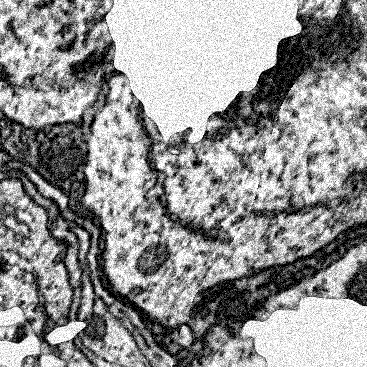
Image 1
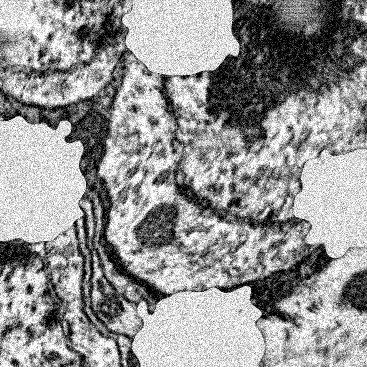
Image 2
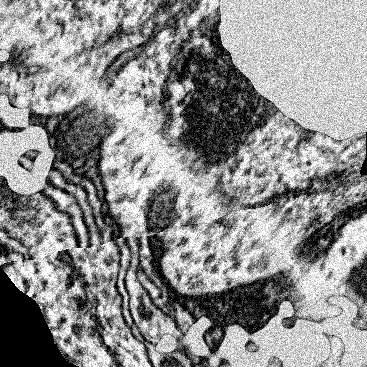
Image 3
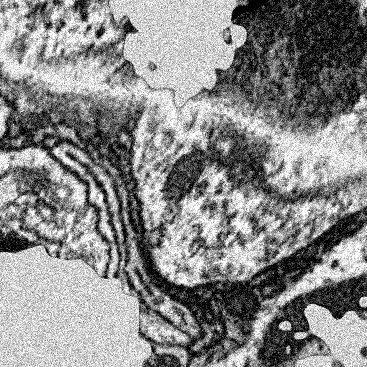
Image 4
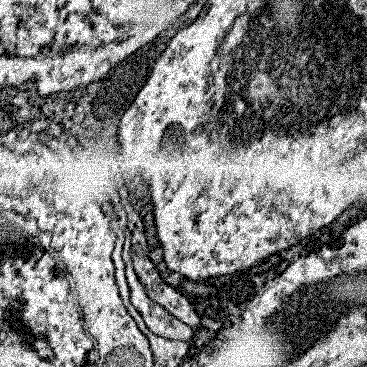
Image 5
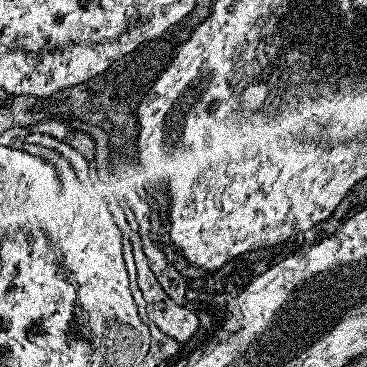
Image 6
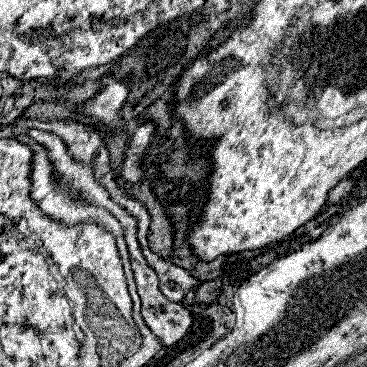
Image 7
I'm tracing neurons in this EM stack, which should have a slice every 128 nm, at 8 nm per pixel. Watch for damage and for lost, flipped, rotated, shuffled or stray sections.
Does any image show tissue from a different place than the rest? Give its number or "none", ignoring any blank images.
none

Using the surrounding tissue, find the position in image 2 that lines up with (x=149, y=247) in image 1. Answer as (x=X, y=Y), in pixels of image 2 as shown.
(x=146, y=232)

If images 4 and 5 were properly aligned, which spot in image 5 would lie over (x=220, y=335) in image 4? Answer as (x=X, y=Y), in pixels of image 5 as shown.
(x=220, y=332)

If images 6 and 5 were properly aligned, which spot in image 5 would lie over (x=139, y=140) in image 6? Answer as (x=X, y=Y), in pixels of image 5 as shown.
(x=138, y=136)

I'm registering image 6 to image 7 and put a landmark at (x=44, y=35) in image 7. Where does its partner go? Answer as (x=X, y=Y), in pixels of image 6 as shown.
(x=35, y=39)

